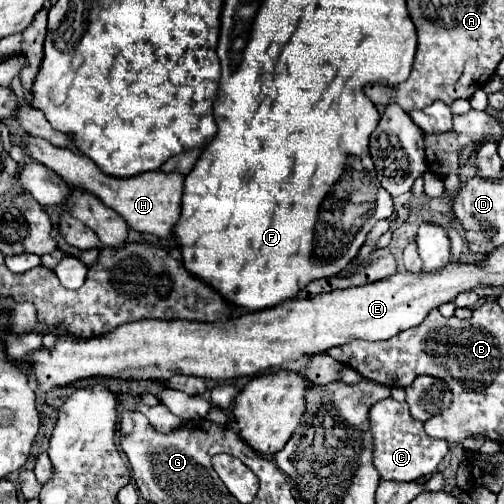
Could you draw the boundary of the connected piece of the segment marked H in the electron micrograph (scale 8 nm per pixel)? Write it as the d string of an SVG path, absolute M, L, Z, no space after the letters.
M21 138L25 144L25 150L31 158L51 168L55 174L59 174L71 188L81 188L87 192L93 192L101 202L105 202L109 208L113 208L117 214L121 214L127 224L137 232L149 232L163 240L171 240L173 228L181 216L181 198L183 198L183 178L175 172L163 174L163 172L143 172L131 178L115 178L99 170L99 166L89 160L83 154L77 154L69 148L57 148L41 138Z

